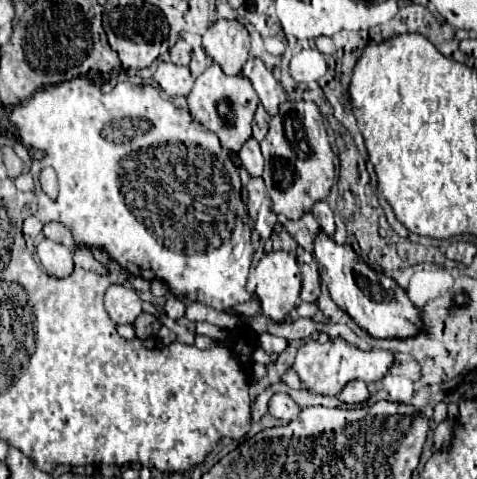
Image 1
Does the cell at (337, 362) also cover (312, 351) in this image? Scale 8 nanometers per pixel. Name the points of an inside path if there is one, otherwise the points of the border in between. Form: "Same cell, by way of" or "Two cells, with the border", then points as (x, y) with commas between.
Same cell, by way of (333, 363)

